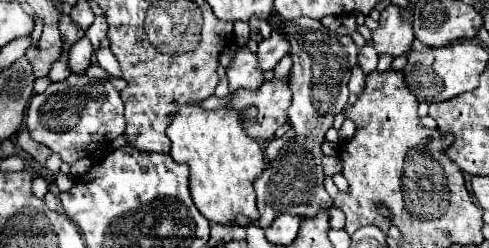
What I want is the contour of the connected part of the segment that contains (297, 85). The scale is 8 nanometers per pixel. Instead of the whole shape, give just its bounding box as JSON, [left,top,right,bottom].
[255,19,357,227]

